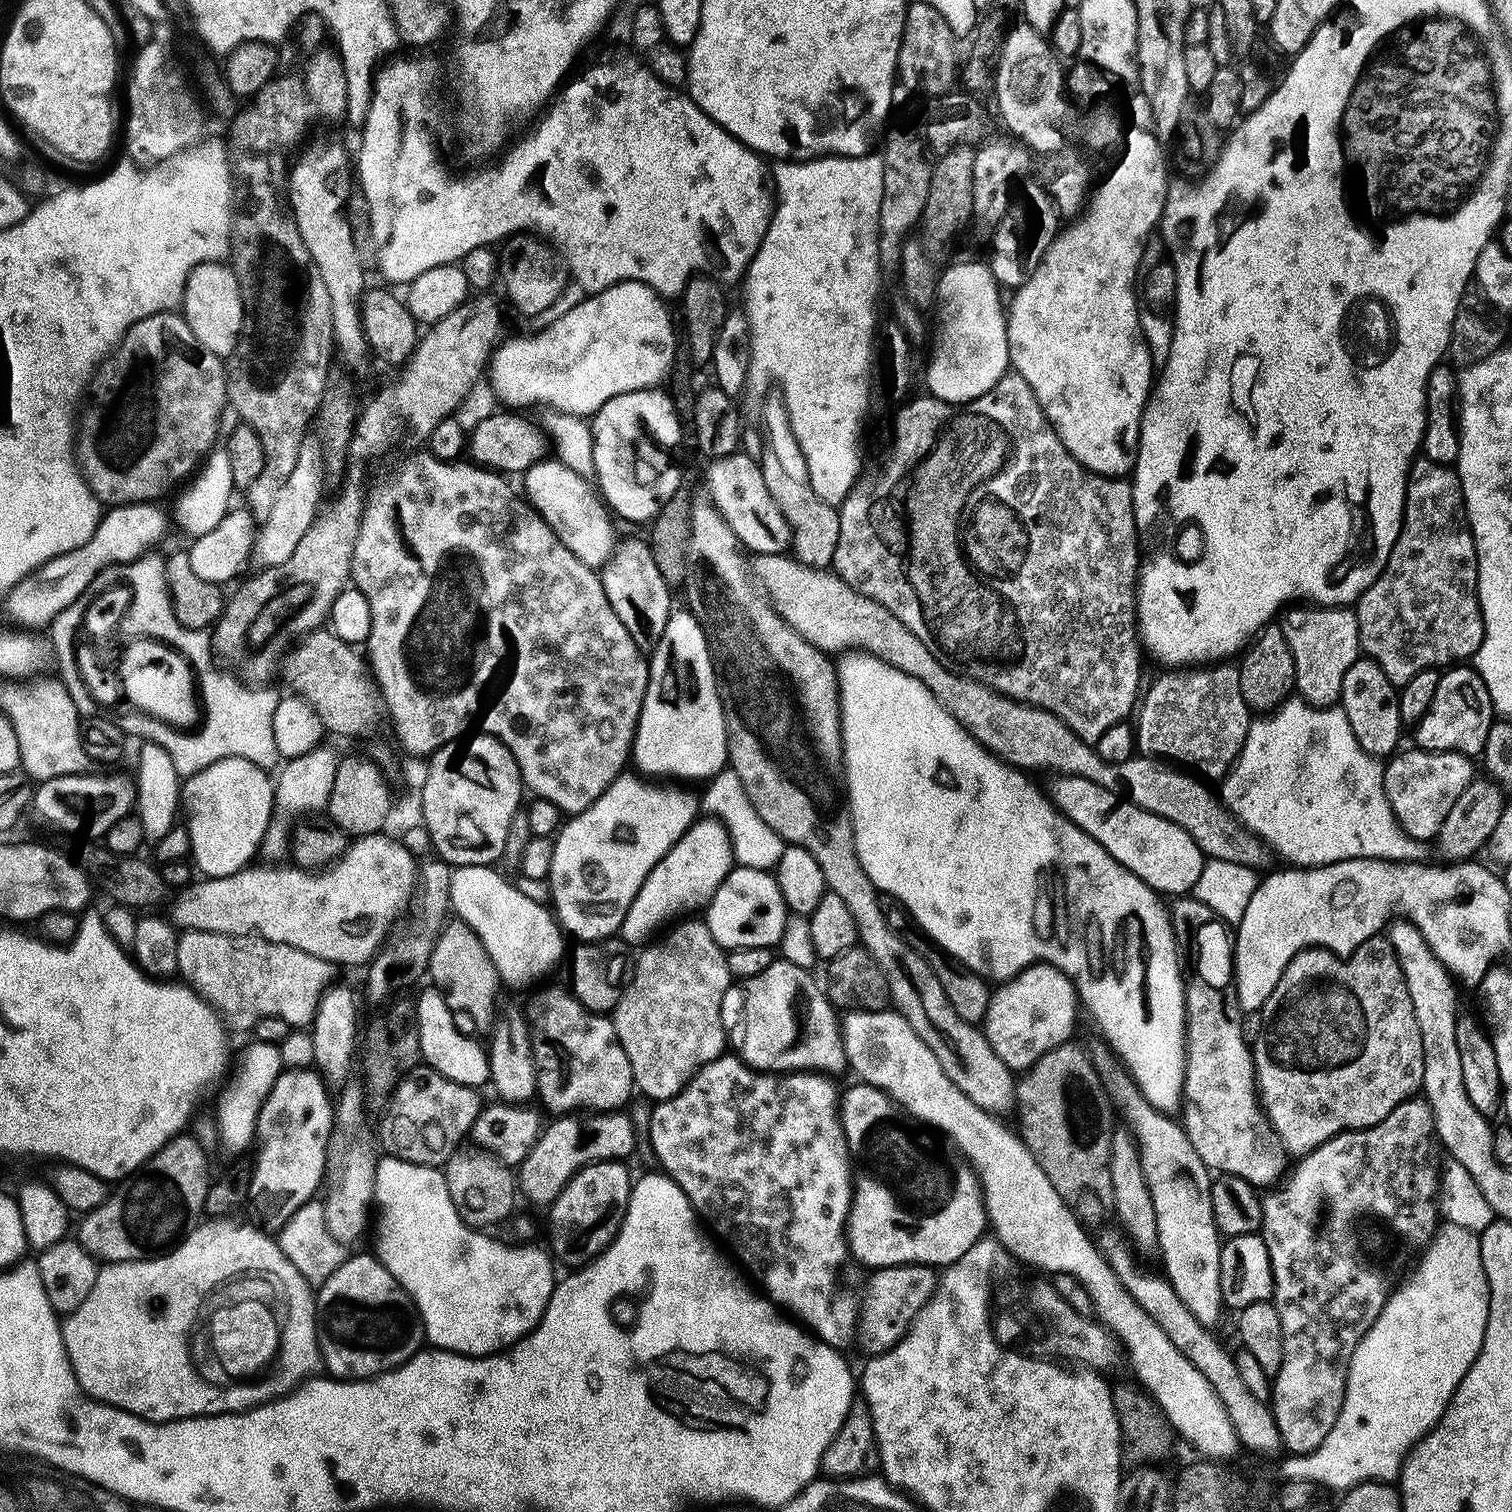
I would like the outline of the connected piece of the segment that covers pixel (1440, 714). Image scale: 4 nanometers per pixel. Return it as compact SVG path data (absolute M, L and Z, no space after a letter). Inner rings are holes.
M1452 666L1441 675L1438 690L1434 690L1434 702L1430 702L1426 714L1422 714L1420 721L1414 725L1414 744L1426 752L1460 752L1463 756L1476 758L1483 753L1486 734L1490 734L1492 723L1494 709L1486 682L1482 682L1475 667Z

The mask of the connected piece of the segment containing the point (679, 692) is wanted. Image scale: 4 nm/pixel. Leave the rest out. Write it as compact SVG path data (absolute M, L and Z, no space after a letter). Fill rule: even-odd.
M673 610L670 618L666 622L666 630L662 630L662 638L656 647L650 653L648 660L648 685L646 694L642 698L642 710L638 718L636 727L636 737L632 743L631 763L637 764L641 768L639 771L648 778L664 778L660 776L673 776L673 781L684 782L680 780L702 780L708 782L726 768L728 764L728 731L724 721L724 707L720 701L720 685L716 682L716 666L712 663L712 651L708 649L708 639L704 637L704 632L700 628L700 623L692 617L692 613L687 610Z

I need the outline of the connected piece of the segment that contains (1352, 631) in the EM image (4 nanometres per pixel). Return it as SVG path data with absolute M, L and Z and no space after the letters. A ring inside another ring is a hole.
M1288 606L1283 609L1283 616L1279 626L1286 634L1286 642L1290 642L1290 654L1294 654L1295 691L1299 699L1316 708L1335 705L1346 670L1362 656L1355 611L1348 606Z

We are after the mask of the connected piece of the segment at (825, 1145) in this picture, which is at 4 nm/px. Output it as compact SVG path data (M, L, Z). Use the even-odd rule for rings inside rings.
M725 1054L714 1058L709 1064L703 1064L694 1075L689 1078L682 1091L674 1094L668 1100L659 1101L648 1120L648 1140L652 1143L652 1152L661 1164L663 1175L680 1187L682 1194L692 1204L692 1208L705 1221L716 1227L716 1232L724 1236L726 1243L732 1247L731 1255L739 1261L745 1269L749 1268L760 1279L759 1287L763 1289L769 1300L779 1306L785 1313L791 1314L805 1329L811 1330L825 1344L837 1350L845 1350L858 1340L858 1325L860 1322L860 1306L862 1303L862 1268L848 1250L846 1225L848 1211L852 1209L854 1195L854 1161L848 1151L844 1124L840 1120L841 1089L831 1075L819 1072L760 1072L751 1068L741 1060L739 1055Z

